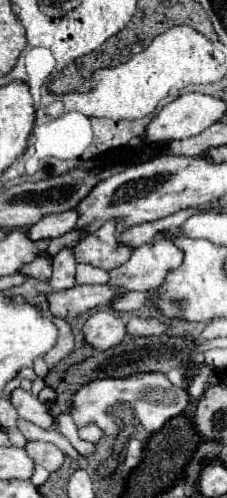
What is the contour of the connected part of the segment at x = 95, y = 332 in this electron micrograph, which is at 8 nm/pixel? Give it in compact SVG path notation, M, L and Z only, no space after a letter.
M109 307L95 310L84 322L84 342L92 346L94 350L108 350L122 342L126 334L126 324L122 318L118 318L116 312Z

